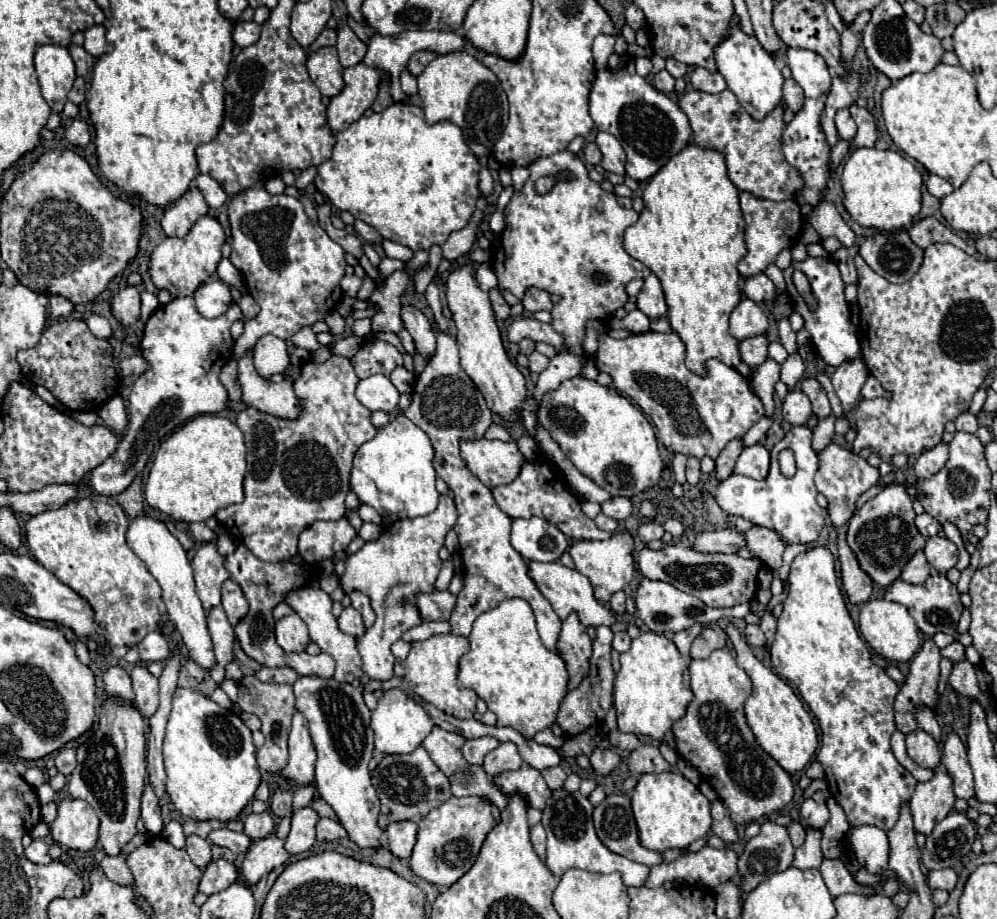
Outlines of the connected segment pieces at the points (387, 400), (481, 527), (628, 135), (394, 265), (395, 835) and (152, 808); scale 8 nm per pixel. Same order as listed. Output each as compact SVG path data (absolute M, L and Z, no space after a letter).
M373 374L369 378L359 380L357 384L357 400L369 410L393 412L399 402L399 392L391 384L391 380L383 374Z
M443 332L437 334L437 350L431 356L429 364L425 366L425 370L421 372L421 376L417 376L415 380L413 402L407 408L405 416L413 420L419 428L423 428L425 434L429 436L435 450L435 458L433 458L435 472L453 490L453 498L459 512L453 530L459 536L459 550L465 566L465 578L463 578L463 590L457 596L457 606L449 618L451 632L469 636L471 626L479 614L495 608L497 602L503 602L505 598L519 596L531 604L537 618L537 632L545 648L559 654L557 638L561 630L561 620L547 602L547 598L537 590L535 582L527 576L527 562L523 560L523 556L519 556L517 550L513 550L509 542L511 518L499 510L499 506L491 496L491 490L467 470L467 466L459 456L459 440L483 438L485 430L493 422L493 414L487 408L479 388L461 368L457 342Z
M623 56L621 66L613 72L597 72L589 106L595 126L611 132L621 142L627 152L625 174L637 182L647 182L671 156L681 152L691 138L687 116L669 96L661 94L645 78L635 74L635 62L631 56Z
M385 258L385 260L381 260L381 264L379 264L379 272L381 272L383 278L387 278L387 276L393 274L395 270L403 270L403 268L405 268L405 262L393 260L393 258Z
M395 822L389 824L389 828L385 830L389 836L389 850L403 860L409 860L413 846L417 842L417 824L415 822Z
M147 784L143 790L143 802L141 802L141 820L145 822L145 828L153 834L161 834L163 822L161 822L161 808L157 804L157 796L153 788Z

